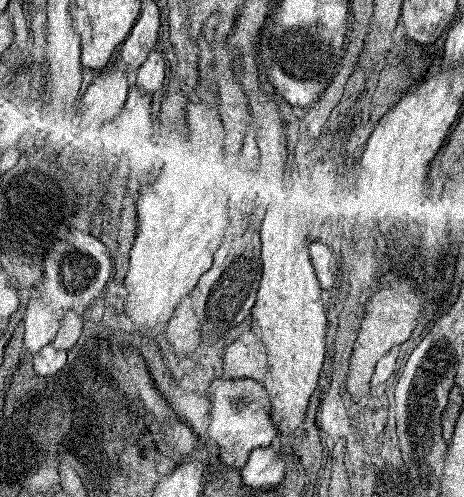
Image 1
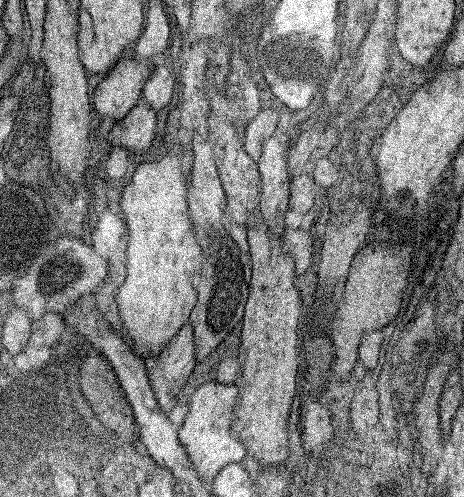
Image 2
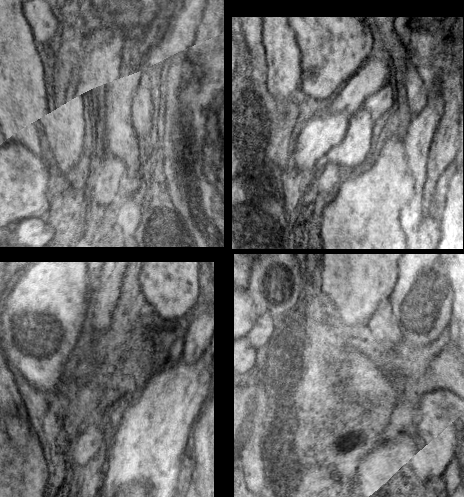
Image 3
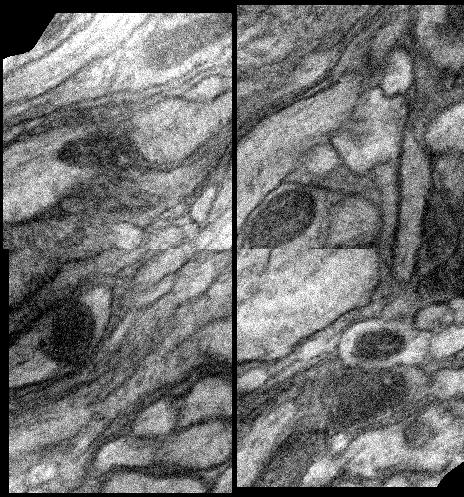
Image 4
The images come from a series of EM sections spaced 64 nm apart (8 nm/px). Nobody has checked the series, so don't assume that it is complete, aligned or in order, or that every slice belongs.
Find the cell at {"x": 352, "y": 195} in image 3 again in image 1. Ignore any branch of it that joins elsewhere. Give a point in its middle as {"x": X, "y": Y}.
{"x": 187, "y": 218}

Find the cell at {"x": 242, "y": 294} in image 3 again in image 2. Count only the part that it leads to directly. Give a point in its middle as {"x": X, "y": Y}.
{"x": 15, "y": 337}

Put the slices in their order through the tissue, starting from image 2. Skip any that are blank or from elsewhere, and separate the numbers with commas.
2, 4, 1, 3

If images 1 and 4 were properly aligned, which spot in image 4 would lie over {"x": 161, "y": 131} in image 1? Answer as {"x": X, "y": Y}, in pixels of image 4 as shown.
{"x": 192, "y": 367}

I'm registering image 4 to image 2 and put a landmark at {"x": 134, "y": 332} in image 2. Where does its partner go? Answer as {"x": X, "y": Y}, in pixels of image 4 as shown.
{"x": 378, "y": 266}

